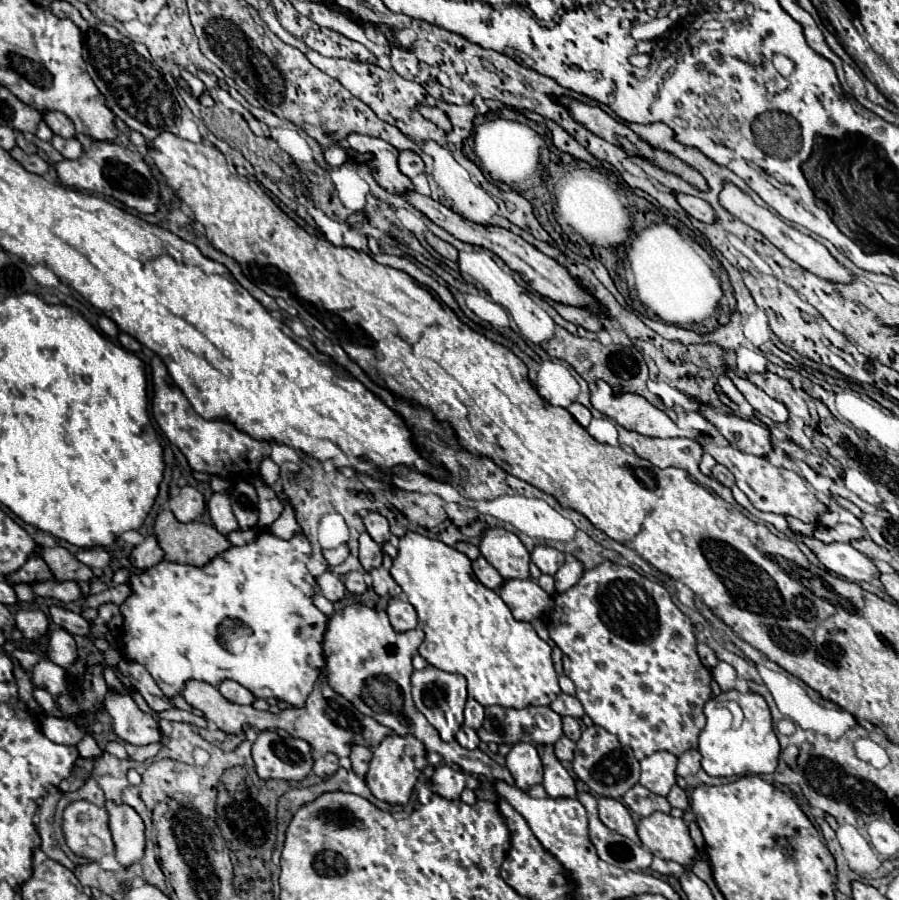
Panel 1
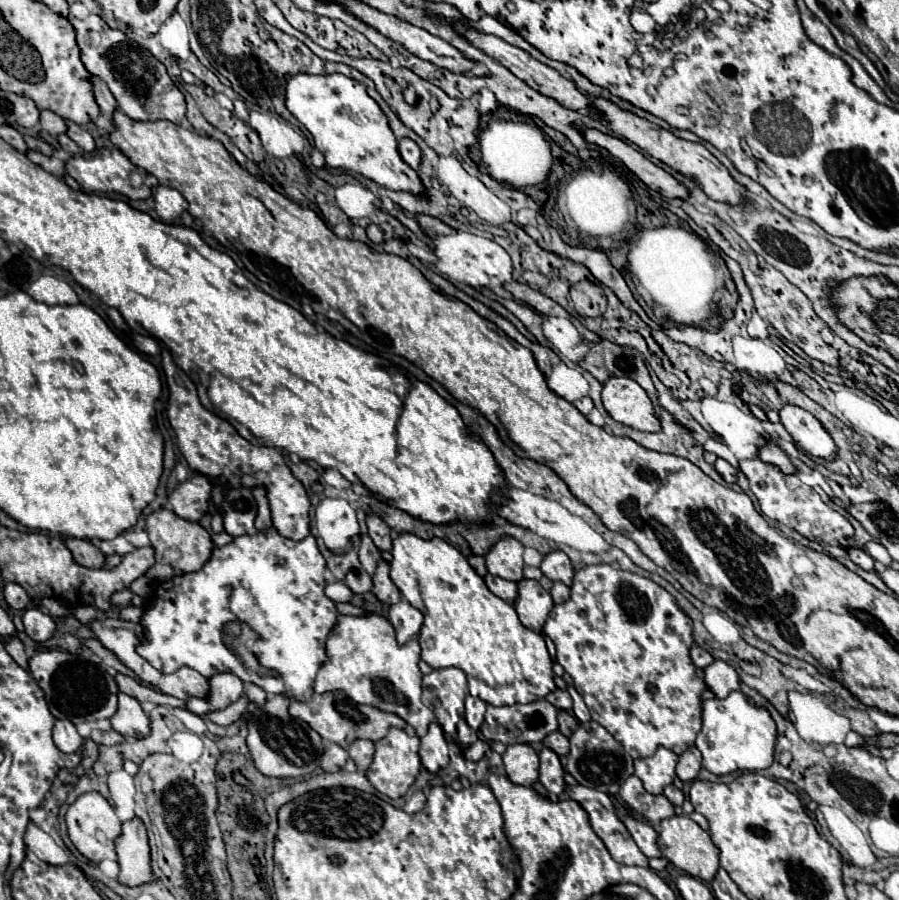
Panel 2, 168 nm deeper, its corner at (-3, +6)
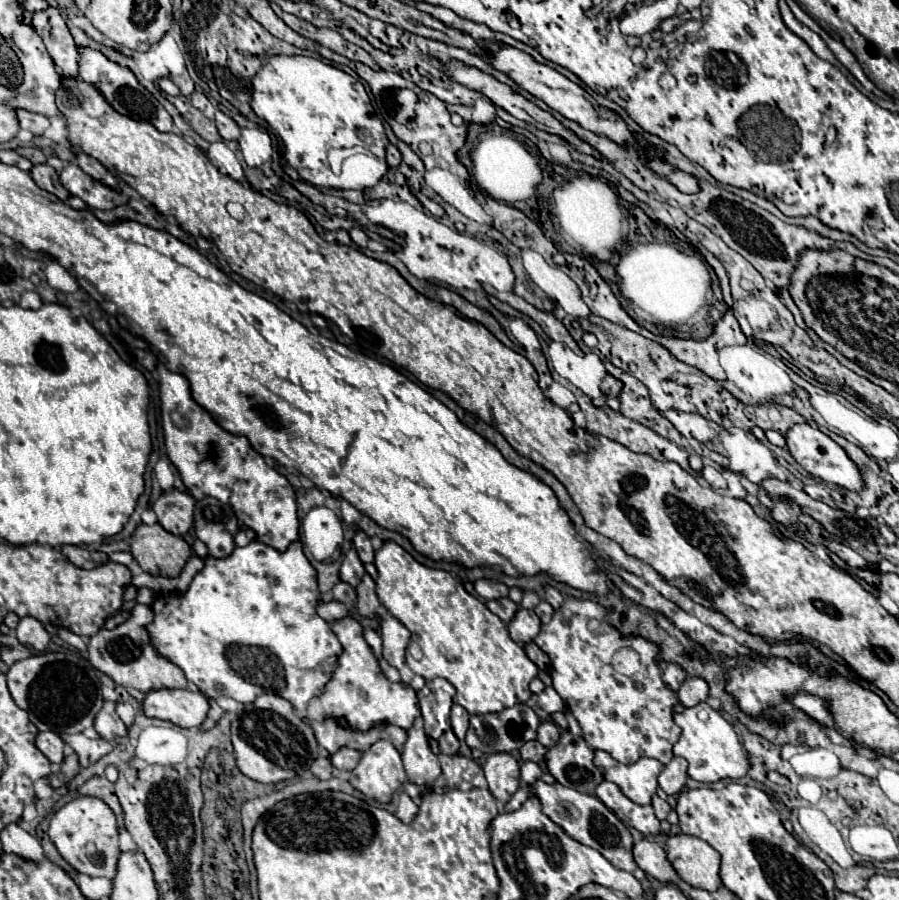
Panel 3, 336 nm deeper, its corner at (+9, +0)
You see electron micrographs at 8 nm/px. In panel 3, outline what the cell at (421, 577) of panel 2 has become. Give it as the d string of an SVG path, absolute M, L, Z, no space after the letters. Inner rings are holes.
M386 541L382 549L376 551L374 565L378 569L376 595L380 603L412 633L406 649L406 663L416 675L422 675L426 681L436 677L448 679L456 689L454 703L462 705L470 715L496 713L524 703L532 695L528 685L538 675L538 667L528 659L524 649L510 639L506 625L490 613L480 599L466 593L466 589L450 573L420 565L394 541Z

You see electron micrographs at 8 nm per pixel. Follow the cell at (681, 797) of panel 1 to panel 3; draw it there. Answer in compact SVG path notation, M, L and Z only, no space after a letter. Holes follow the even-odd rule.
M658 795L652 797L652 807L654 807L654 813L656 813L656 817L658 817L660 821L666 819L668 813L670 813L670 805L668 805L666 801L662 801Z

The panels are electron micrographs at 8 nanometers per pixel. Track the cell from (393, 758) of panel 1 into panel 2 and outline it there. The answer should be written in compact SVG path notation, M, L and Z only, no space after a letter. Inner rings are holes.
M390 729L388 735L384 739L380 739L376 743L376 753L374 753L374 761L370 765L370 769L366 771L368 781L384 795L388 795L390 799L398 799L404 797L410 789L410 785L414 783L418 771L420 771L420 755L418 755L418 747L420 747L420 739L414 735L408 735L404 729Z

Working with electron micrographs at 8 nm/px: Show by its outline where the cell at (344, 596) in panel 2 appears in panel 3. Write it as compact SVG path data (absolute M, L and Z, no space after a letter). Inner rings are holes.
M338 601L320 603L320 605L318 605L318 615L320 615L324 621L334 623L334 621L346 617L346 615L348 615L348 609L346 609L346 605L342 605L342 603L338 603Z

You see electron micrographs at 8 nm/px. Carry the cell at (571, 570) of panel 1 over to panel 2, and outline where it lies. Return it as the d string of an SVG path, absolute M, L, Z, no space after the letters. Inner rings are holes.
M554 583L550 595L552 595L554 603L562 603L562 601L566 601L570 597L570 587L564 585L564 583Z

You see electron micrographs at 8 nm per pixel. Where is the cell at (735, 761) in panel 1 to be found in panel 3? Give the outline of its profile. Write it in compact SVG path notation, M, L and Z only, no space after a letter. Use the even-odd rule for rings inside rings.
M708 703L694 705L682 713L674 713L674 723L682 727L682 735L674 745L674 755L688 761L688 775L700 783L714 783L720 779L740 779L748 771L746 751L734 733L734 727Z

